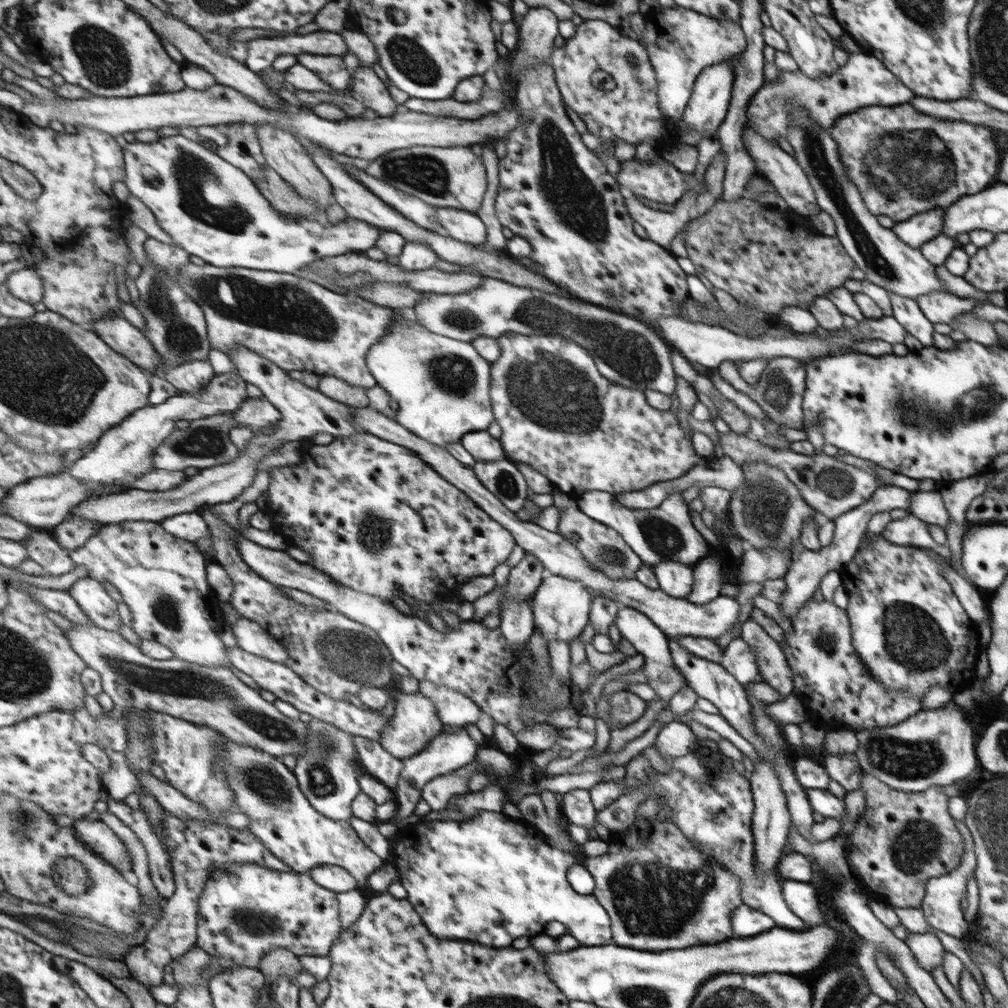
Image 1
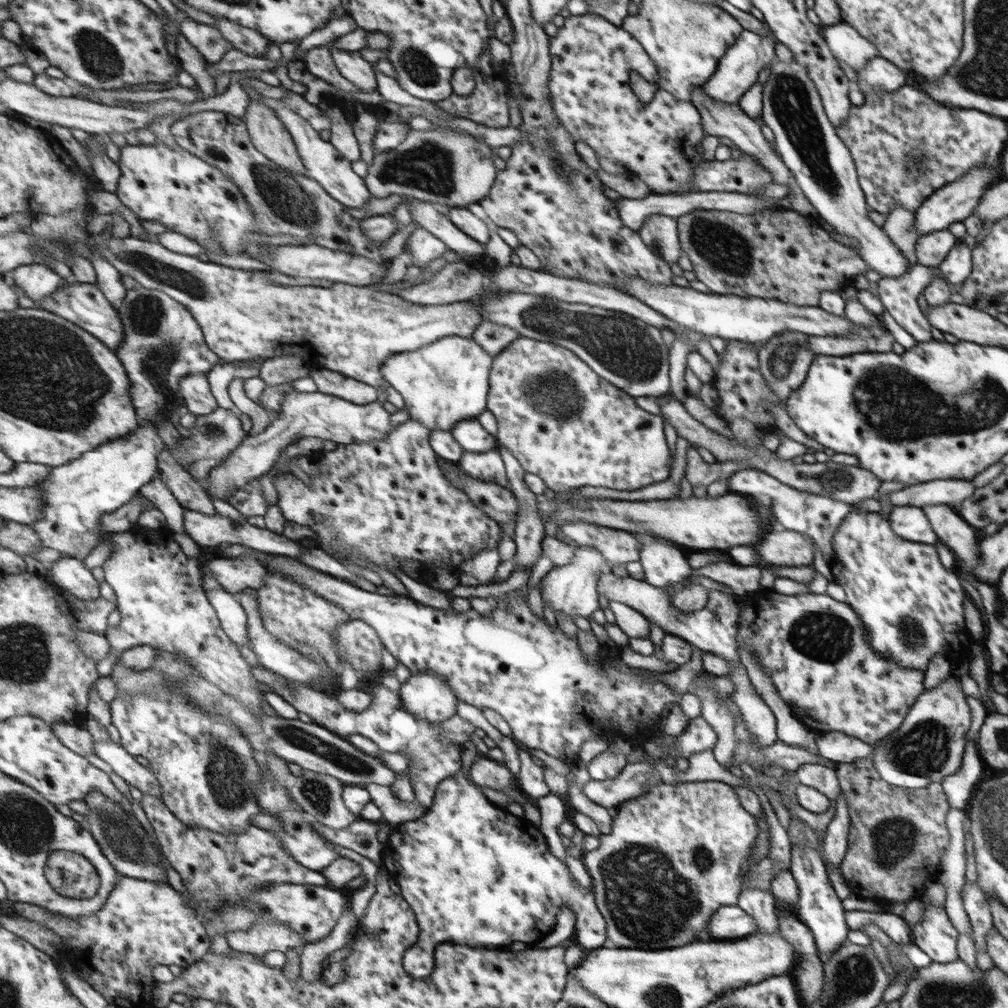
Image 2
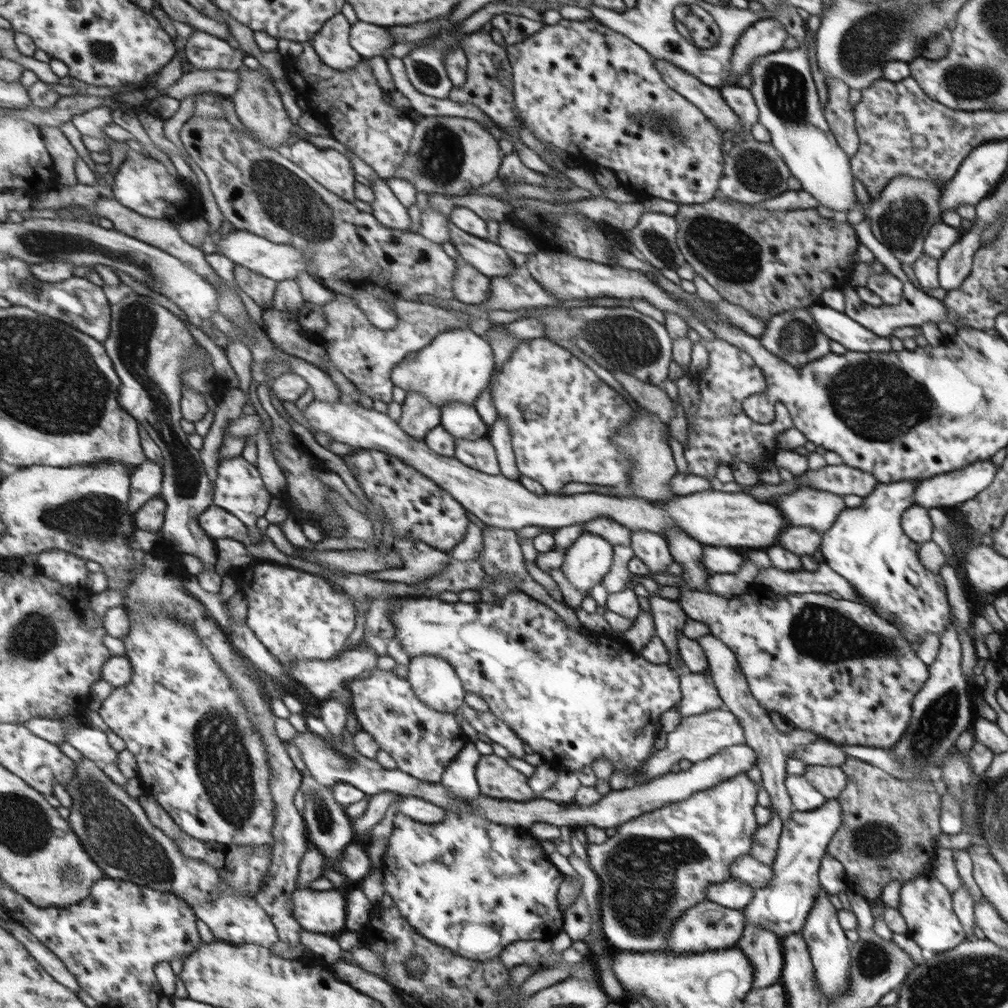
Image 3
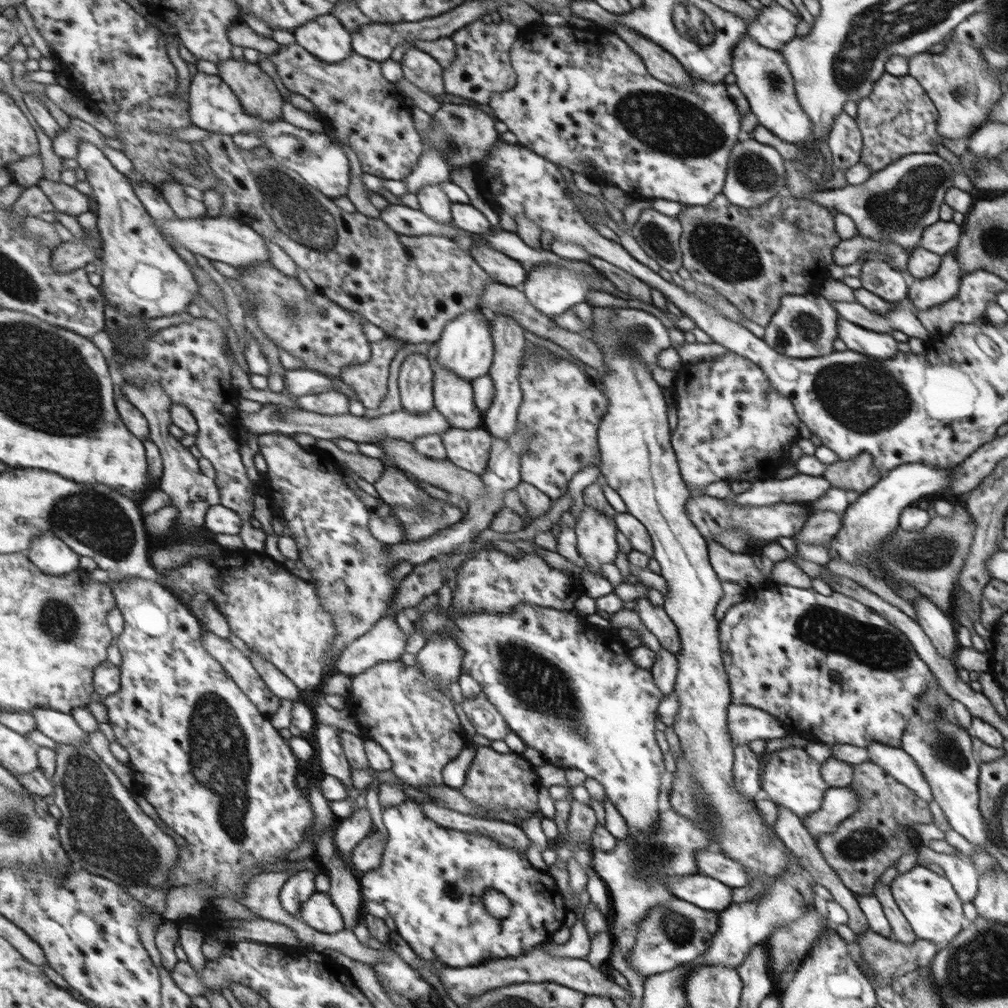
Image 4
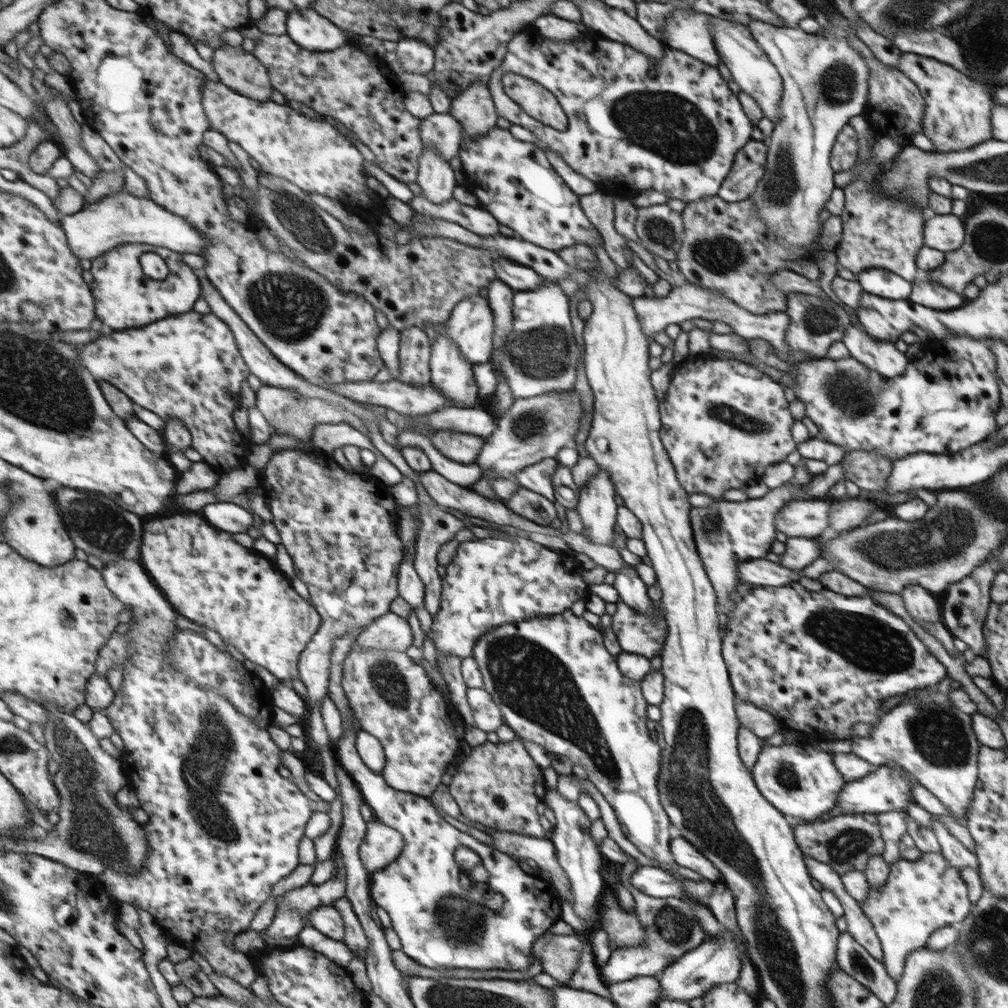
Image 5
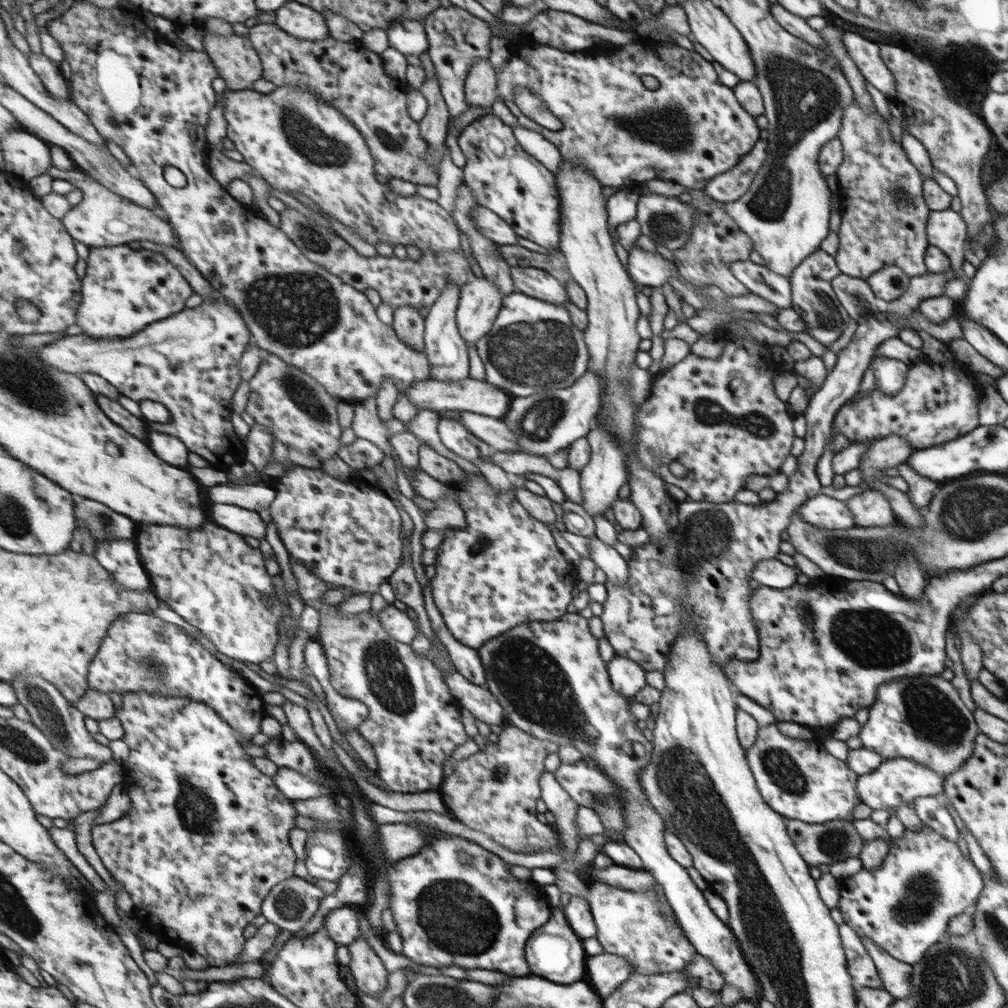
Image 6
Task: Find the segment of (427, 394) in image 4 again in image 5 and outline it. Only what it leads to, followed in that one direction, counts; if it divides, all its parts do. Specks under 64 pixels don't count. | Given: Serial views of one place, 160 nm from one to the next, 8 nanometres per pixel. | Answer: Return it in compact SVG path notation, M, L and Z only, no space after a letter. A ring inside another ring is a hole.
M419 327L401 331L400 376L401 381L413 386L432 384L432 345L429 336Z

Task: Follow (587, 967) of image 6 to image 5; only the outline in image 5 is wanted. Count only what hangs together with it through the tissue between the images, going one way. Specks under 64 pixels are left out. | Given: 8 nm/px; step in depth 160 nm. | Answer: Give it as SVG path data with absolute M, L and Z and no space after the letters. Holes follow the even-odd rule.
M629 859L624 862L619 876L619 883L633 896L634 910L645 930L645 942L633 948L619 948L611 952L609 960L601 967L597 967L601 982L605 986L623 982L637 976L658 976L668 965L682 954L695 949L704 942L705 934L697 924L695 914L689 910L687 903L674 897L651 897L643 894L639 889L631 886L631 874L637 868L636 861Z

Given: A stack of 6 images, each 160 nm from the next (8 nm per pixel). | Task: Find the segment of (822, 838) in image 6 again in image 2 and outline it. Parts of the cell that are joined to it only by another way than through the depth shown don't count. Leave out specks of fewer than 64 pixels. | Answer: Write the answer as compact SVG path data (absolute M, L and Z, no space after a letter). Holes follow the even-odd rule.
M858 758L850 763L837 763L836 777L848 810L847 850L840 862L840 872L851 894L861 899L885 899L899 903L910 901L920 894L924 883L938 876L938 863L950 839L946 813L950 807L943 787L938 782L920 789L893 786L880 778L869 758Z

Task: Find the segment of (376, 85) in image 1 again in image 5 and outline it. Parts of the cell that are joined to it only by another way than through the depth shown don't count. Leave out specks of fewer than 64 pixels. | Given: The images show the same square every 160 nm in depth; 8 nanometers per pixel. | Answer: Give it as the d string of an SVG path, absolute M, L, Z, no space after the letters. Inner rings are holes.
M314 9L288 14L288 35L299 45L313 52L327 52L345 46L346 32Z

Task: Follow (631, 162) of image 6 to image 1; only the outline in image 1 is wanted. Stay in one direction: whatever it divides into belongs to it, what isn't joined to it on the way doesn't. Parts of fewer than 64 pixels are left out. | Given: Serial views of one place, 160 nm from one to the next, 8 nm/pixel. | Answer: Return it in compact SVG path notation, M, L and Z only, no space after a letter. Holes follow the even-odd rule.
M582 20L579 26L575 26L574 35L565 40L561 47L553 49L551 63L565 104L577 114L587 131L604 138L607 145L610 146L616 138L636 146L637 142L639 144L645 138L665 136L665 118L657 99L656 74L649 62L648 53L635 38L617 31L609 23ZM629 58L633 58L634 65L629 63Z

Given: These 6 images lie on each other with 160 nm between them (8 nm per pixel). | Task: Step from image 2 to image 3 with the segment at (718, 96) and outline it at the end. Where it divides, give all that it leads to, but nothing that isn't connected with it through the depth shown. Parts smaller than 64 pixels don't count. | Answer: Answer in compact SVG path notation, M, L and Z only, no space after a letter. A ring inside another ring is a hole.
M761 19L747 26L733 45L726 86L735 86L735 79L748 72L756 58L781 50L787 37L784 24L775 19Z

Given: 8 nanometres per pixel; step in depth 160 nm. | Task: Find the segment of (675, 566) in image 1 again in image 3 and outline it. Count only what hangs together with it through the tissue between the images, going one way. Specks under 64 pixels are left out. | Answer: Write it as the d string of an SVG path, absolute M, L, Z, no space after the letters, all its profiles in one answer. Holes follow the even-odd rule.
M633 530L629 545L633 555L649 569L649 575L663 574L667 565L673 562L671 551L661 535L648 530Z

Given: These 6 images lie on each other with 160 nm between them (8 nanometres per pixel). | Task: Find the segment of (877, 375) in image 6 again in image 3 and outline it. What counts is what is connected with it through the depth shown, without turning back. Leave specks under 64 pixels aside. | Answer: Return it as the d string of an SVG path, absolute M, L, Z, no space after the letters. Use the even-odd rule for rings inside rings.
M820 303L809 306L815 325L828 337L853 352L884 353L890 349L888 337L873 334L868 328L853 322L845 312L840 313Z

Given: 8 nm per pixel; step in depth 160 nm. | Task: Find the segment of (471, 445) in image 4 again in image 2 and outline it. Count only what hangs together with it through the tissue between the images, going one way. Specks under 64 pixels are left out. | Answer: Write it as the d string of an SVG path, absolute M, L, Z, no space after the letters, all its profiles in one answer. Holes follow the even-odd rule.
M498 450L485 453L465 451L458 465L467 475L479 481L495 483L505 489L511 488L504 459Z

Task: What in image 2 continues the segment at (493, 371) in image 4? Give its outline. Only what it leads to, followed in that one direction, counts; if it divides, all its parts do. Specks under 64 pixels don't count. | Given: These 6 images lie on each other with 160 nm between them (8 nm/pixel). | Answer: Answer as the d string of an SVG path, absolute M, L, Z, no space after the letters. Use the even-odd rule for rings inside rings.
M498 444L498 451L504 459L507 474L510 478L511 489L521 501L518 514L515 538L517 547L517 565L515 570L531 569L541 558L543 551L542 541L545 536L545 523L539 508L537 508L537 494L529 489L523 469L519 460L507 450L507 446Z

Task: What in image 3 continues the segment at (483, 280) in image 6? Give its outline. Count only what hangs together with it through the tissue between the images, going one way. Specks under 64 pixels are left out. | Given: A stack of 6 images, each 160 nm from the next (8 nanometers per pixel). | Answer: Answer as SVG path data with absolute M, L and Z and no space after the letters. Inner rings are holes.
M453 328L417 351L414 359L397 363L392 381L405 392L420 392L440 408L455 401L473 405L490 386L495 368L496 356L488 339L483 340L469 328Z

